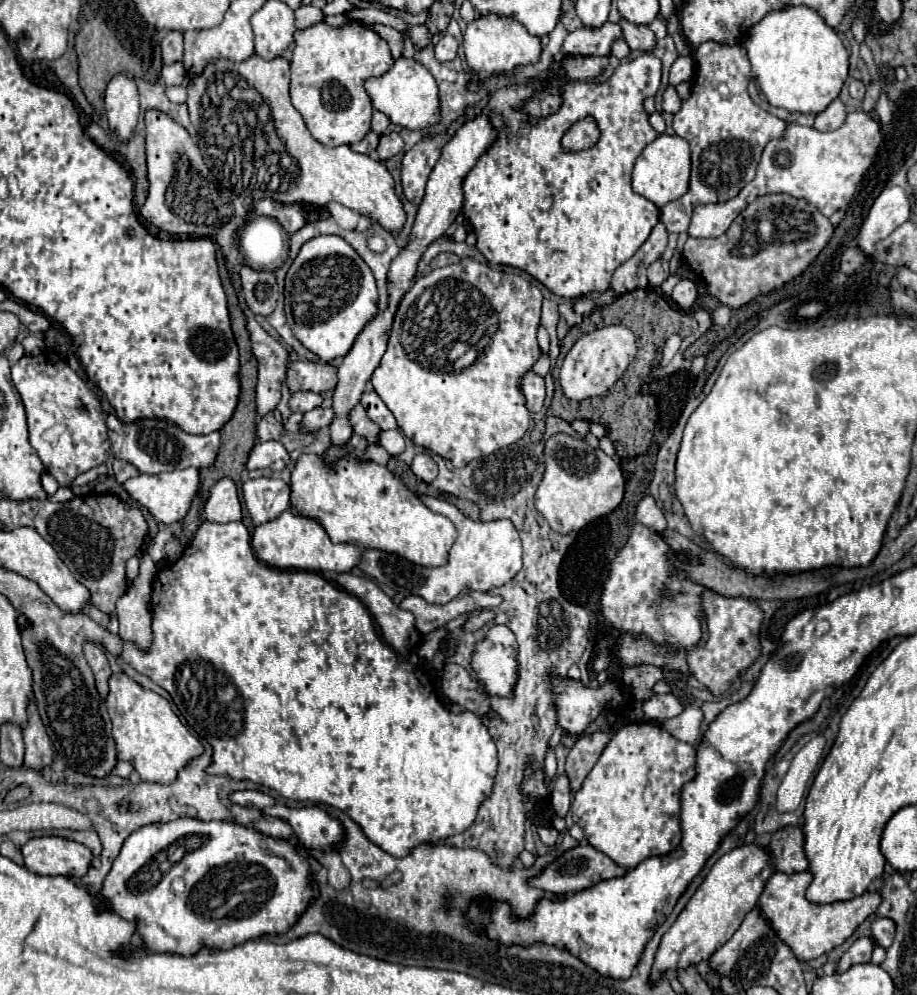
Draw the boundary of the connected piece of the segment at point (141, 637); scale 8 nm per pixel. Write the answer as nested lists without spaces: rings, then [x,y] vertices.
[[[145,552],[141,556],[139,576],[129,586],[129,590],[117,600],[117,618],[119,618],[119,636],[123,640],[135,642],[139,648],[151,646],[151,614],[149,614],[149,596],[151,582],[155,578],[155,564]]]

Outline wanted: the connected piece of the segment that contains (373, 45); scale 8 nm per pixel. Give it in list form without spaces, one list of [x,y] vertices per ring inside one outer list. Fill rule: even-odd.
[[[325,22],[297,30],[291,58],[291,102],[303,116],[311,136],[325,146],[355,144],[371,124],[371,100],[363,88],[365,78],[381,76],[393,64],[387,42],[361,22],[331,28]]]

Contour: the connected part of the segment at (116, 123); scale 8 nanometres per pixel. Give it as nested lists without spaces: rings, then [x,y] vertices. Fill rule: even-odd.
[[[117,74],[109,80],[105,90],[105,110],[113,132],[121,140],[129,140],[139,120],[139,90],[135,78]]]

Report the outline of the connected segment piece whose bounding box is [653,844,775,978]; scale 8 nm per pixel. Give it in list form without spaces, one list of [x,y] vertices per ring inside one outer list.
[[[743,844],[721,856],[675,924],[665,932],[655,956],[653,978],[665,970],[683,970],[689,964],[707,960],[719,946],[723,946],[741,926],[743,918],[757,906],[759,894],[773,872],[771,862],[767,862],[767,852],[759,844]]]

